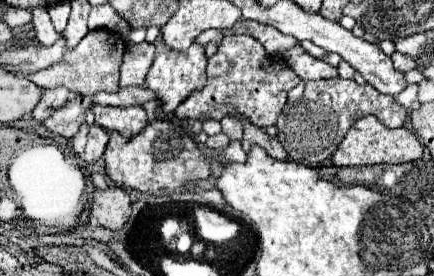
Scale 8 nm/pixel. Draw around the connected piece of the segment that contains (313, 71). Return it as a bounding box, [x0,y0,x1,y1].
[284,46,338,80]

